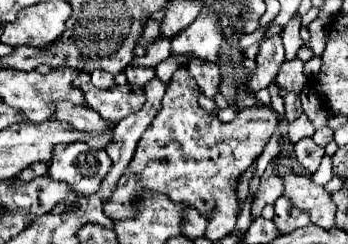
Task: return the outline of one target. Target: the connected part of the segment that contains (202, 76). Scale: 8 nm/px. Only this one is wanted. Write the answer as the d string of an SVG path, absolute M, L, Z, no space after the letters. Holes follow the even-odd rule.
M192 59L190 63L188 63L188 71L198 81L200 91L206 97L214 99L216 93L220 91L220 85L222 85L222 65L220 63L208 63L204 59ZM190 63L196 63L196 65L192 65L192 69L190 69Z

